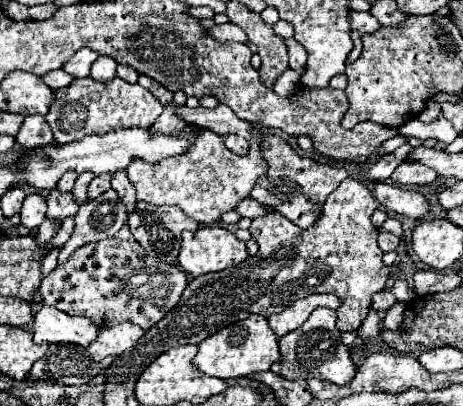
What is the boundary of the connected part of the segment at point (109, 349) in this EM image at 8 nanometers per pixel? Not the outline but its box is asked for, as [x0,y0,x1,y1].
[88,323,144,361]

